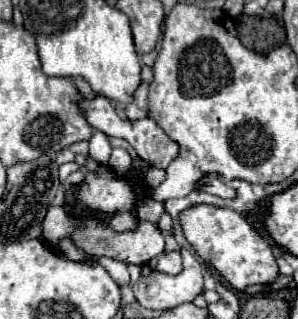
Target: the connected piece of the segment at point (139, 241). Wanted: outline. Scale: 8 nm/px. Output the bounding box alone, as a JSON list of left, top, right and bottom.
[42,207,164,265]

